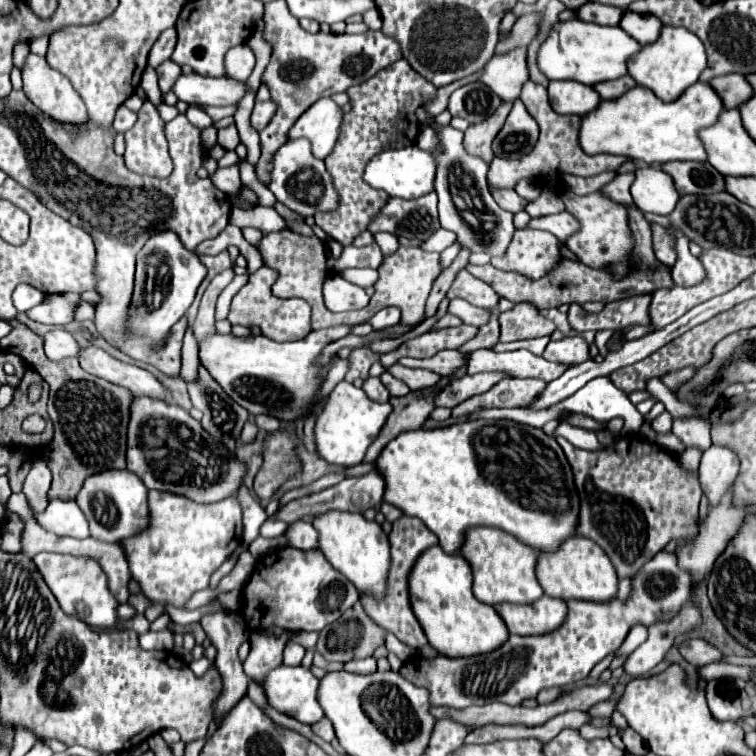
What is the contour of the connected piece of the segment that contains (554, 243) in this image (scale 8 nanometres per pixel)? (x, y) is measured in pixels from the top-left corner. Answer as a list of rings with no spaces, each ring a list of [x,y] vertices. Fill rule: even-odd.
[[[516,230],[504,258],[490,260],[500,266],[500,272],[514,272],[530,280],[540,280],[562,262],[562,242],[544,230]]]

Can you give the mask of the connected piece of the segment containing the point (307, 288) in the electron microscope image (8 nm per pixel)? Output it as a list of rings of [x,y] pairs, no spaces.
[[[284,228],[280,232],[266,234],[260,242],[260,252],[262,252],[264,264],[270,266],[270,268],[276,268],[276,272],[280,274],[278,282],[272,286],[274,296],[306,300],[312,308],[312,330],[332,328],[332,326],[338,326],[338,324],[350,324],[350,326],[360,324],[360,326],[354,326],[350,330],[350,334],[356,334],[356,336],[366,336],[374,330],[370,324],[362,324],[362,322],[372,318],[380,308],[386,306],[386,302],[380,304],[380,306],[370,304],[368,308],[362,308],[362,310],[356,310],[356,312],[342,312],[342,314],[334,314],[334,312],[330,314],[328,308],[324,308],[320,288],[322,288],[324,276],[328,276],[328,268],[326,268],[326,250],[324,250],[324,244],[322,244],[320,238],[306,238],[306,236],[300,236],[300,234],[292,232],[290,228]]]

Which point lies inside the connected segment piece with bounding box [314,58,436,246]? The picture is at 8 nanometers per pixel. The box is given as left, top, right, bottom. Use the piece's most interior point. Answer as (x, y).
(382, 116)

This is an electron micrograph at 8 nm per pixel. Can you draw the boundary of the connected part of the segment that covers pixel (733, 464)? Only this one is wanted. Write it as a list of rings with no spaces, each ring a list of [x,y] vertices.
[[[710,446],[702,454],[698,468],[698,482],[704,496],[708,498],[710,508],[716,508],[716,504],[720,504],[722,496],[736,480],[736,472],[738,472],[738,460],[734,452],[720,446]]]

